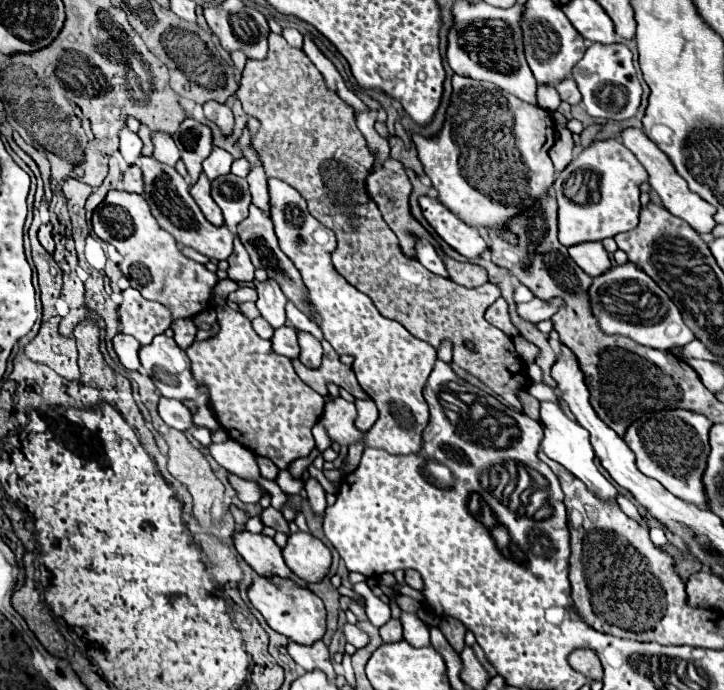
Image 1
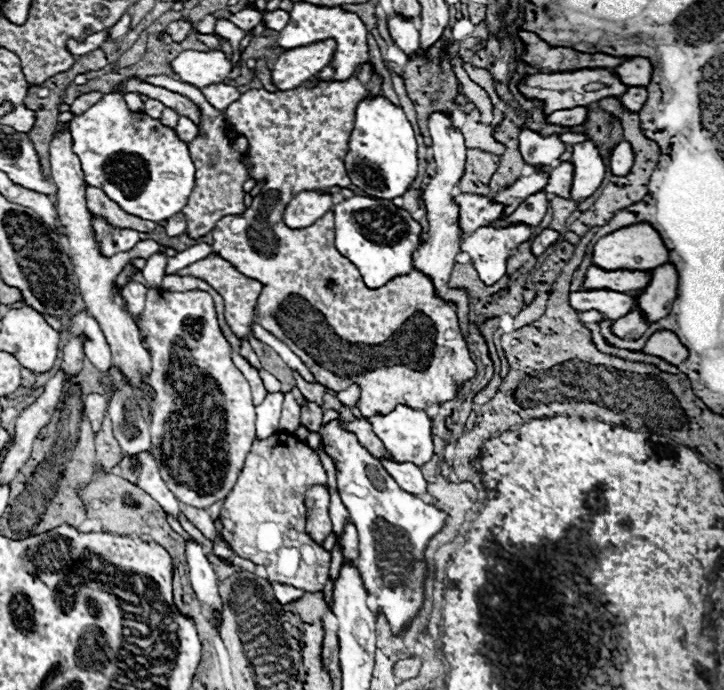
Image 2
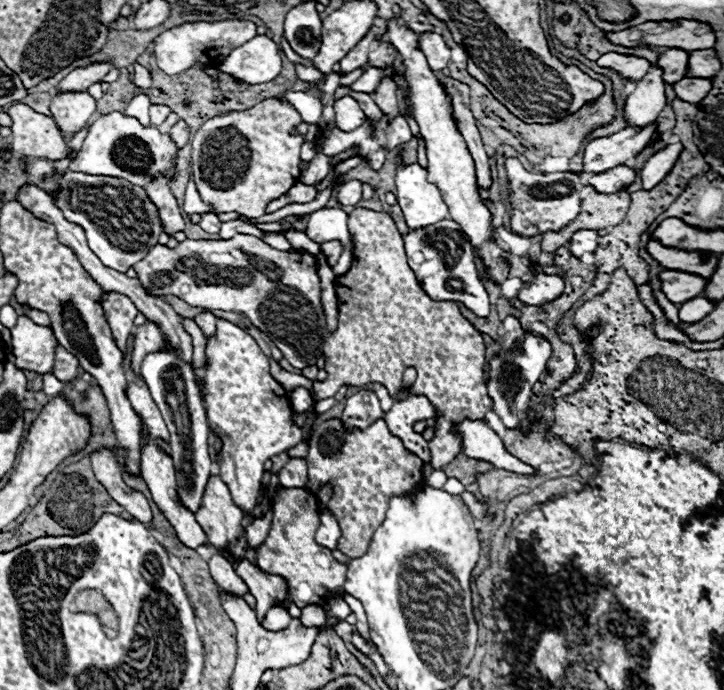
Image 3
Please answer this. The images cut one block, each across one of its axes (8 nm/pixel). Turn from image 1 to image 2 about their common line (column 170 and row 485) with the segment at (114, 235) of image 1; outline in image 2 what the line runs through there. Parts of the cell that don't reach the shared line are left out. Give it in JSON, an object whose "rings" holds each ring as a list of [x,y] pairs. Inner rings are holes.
{"rings":[[[274,434],[266,440],[254,440],[252,452],[246,458],[244,470],[240,474],[238,484],[234,486],[232,494],[226,498],[222,510],[220,510],[220,520],[224,522],[224,538],[232,544],[232,550],[244,558],[250,560],[258,566],[264,566],[268,570],[268,580],[270,582],[282,582],[282,584],[290,584],[294,588],[306,590],[306,592],[320,592],[324,590],[326,582],[328,582],[328,570],[330,570],[330,554],[318,546],[310,534],[306,532],[306,506],[304,506],[304,496],[306,490],[314,484],[326,484],[328,474],[320,464],[320,456],[318,452],[314,452],[312,448],[308,448],[304,442],[300,442],[294,436],[286,436],[286,434]],[[280,548],[296,548],[300,552],[300,568],[296,572],[296,576],[292,578],[278,578],[276,576],[276,554]]]}

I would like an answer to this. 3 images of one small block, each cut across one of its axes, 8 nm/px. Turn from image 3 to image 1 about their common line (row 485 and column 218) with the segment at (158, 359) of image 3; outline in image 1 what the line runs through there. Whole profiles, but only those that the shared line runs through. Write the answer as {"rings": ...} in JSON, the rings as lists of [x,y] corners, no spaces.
{"rings":[[[234,174],[218,176],[216,180],[212,180],[212,198],[224,214],[224,224],[232,232],[236,232],[236,226],[248,216],[248,182]]]}

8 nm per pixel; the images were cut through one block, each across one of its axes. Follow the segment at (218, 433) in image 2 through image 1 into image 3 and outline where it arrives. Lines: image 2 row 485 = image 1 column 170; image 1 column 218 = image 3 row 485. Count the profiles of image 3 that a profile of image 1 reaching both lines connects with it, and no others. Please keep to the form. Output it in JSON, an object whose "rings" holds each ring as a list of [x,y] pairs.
{"rings":[[[218,320],[216,338],[208,338],[206,344],[206,358],[208,368],[204,374],[204,406],[210,426],[224,436],[224,448],[218,456],[220,476],[228,486],[232,500],[246,514],[242,520],[245,529],[254,522],[252,510],[258,504],[264,462],[298,446],[302,442],[302,428],[294,424],[286,390],[270,374],[270,358],[242,328],[226,320]]]}

